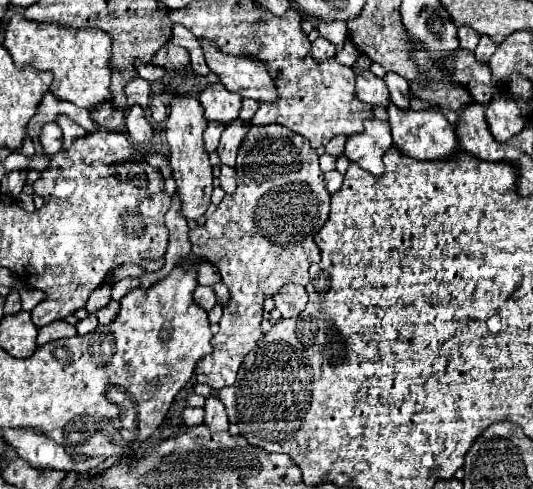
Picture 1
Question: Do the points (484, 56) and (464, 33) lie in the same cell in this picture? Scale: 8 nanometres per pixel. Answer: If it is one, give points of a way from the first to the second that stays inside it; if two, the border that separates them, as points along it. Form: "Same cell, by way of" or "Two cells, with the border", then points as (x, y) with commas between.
Two cells, with the border (474, 53), (475, 49), (478, 47), (478, 42), (480, 41), (480, 35)

